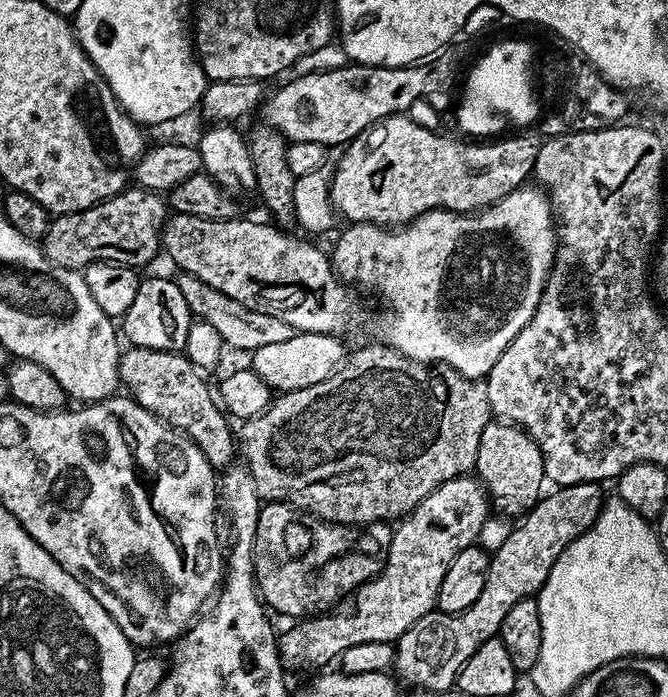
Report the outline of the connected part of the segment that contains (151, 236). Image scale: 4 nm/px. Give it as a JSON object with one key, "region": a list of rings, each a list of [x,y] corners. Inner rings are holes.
{"region":[[[139,186],[125,187],[124,191],[118,196],[111,196],[108,200],[104,200],[101,204],[95,204],[90,206],[86,210],[81,212],[71,212],[65,216],[56,216],[55,219],[49,223],[48,228],[45,230],[44,237],[42,239],[42,247],[46,258],[54,266],[62,266],[63,268],[75,268],[77,270],[83,270],[90,264],[124,264],[128,268],[134,268],[137,270],[143,269],[143,264],[148,264],[156,256],[156,251],[159,253],[162,248],[162,229],[166,223],[166,200],[163,195],[157,194],[155,191],[145,191],[144,188]]]}

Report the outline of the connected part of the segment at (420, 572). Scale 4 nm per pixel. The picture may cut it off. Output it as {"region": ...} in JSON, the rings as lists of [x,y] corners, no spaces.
{"region":[[[471,475],[455,476],[450,482],[438,486],[413,512],[408,513],[395,525],[396,533],[392,541],[387,541],[388,556],[384,559],[384,569],[373,580],[363,581],[353,600],[344,600],[337,612],[329,616],[316,614],[311,618],[300,618],[295,621],[293,628],[288,628],[278,636],[280,663],[285,669],[310,666],[324,670],[335,656],[356,648],[359,644],[388,644],[400,639],[418,618],[436,608],[438,586],[442,586],[442,578],[446,578],[446,570],[450,570],[450,562],[462,554],[462,550],[473,547],[479,541],[482,526],[490,517],[490,501],[483,484]]]}

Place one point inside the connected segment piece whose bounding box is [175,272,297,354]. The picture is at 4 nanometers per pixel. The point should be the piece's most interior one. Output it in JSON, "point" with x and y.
{"point":[240,327]}

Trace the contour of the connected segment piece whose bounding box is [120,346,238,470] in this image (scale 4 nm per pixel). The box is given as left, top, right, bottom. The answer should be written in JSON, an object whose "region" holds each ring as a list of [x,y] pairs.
{"region":[[[125,347],[120,354],[120,384],[126,389],[127,395],[136,403],[140,404],[150,414],[154,414],[163,424],[169,424],[171,428],[180,432],[210,462],[214,470],[224,470],[233,463],[238,452],[238,442],[234,437],[234,428],[231,428],[229,417],[223,407],[218,403],[217,397],[208,389],[208,384],[195,366],[188,361],[188,357],[178,352],[167,352],[166,350],[150,350],[149,348]]]}

